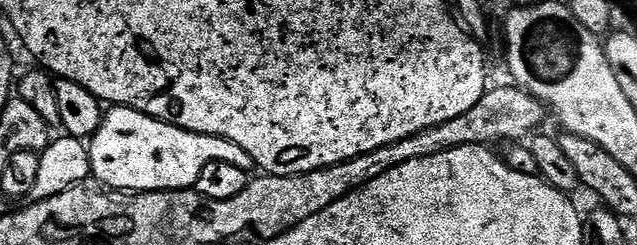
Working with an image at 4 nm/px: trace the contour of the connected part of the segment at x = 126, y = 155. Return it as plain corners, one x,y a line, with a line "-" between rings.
114,106
103,115
100,128
88,141
90,150
90,174
101,187
115,192
171,192
172,190
193,189
200,178
200,170
208,166
208,162
228,162
228,166
236,166
248,174
255,171
252,158
236,142
228,142
219,136
196,134
183,128
172,126
163,120
152,118
135,108

